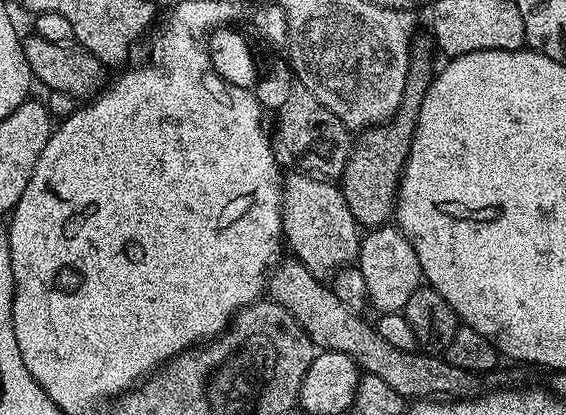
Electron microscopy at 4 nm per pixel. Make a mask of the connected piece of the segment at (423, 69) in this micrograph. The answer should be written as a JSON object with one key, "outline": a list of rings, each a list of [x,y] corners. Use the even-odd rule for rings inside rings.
{"outline":[[[415,38],[411,42],[410,68],[400,109],[396,109],[396,113],[387,123],[365,128],[359,134],[362,136],[353,140],[348,165],[340,176],[340,186],[344,193],[344,201],[348,201],[348,209],[352,209],[352,217],[359,228],[373,229],[389,224],[395,214],[398,186],[402,183],[402,171],[406,168],[408,153],[412,149],[412,137],[416,133],[420,105],[436,74],[434,55],[436,56],[436,47],[429,38]]]}

